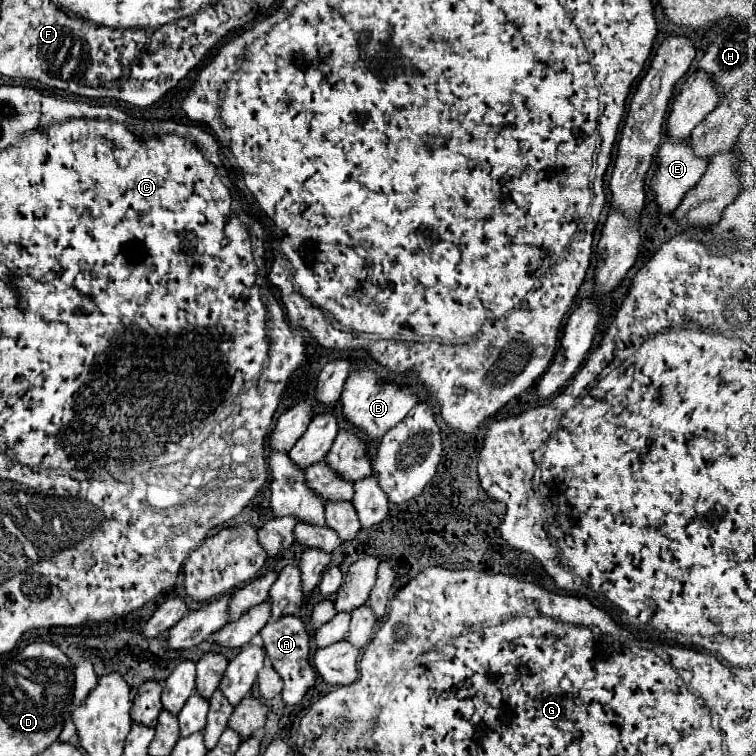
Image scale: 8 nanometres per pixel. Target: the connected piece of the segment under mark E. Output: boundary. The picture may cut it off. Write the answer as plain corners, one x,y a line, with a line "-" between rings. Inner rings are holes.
666,140
660,146
656,156
656,172
652,176
652,192
654,192
654,200
660,214
672,214
678,208
678,204
682,202
682,196
690,188
694,188
694,184
698,184
698,180
702,178
706,166
708,166
708,160
702,160
702,158
698,160
698,156
694,156
688,142

